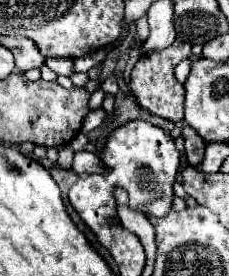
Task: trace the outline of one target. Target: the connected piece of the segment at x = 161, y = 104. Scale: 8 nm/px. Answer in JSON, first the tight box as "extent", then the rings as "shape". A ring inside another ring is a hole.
{"extent":[130,39,192,121],"shape":[[[176,39],[168,49],[158,51],[158,53],[152,53],[148,57],[142,57],[134,65],[134,69],[130,73],[130,79],[132,79],[130,85],[132,85],[132,91],[138,97],[138,103],[146,111],[150,111],[154,115],[160,115],[164,119],[170,119],[170,121],[182,121],[184,119],[184,87],[176,81],[174,67],[182,59],[190,57],[190,47],[192,47],[190,43],[186,43],[182,39]]]}

